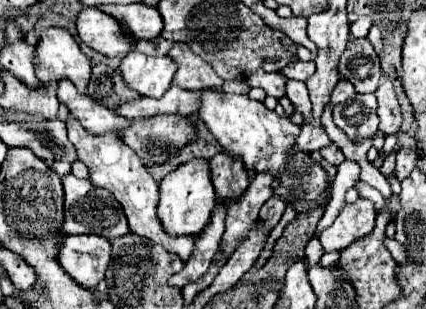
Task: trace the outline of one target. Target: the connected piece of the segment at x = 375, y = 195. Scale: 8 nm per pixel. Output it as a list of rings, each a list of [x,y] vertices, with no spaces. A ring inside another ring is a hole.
[[[360,179],[355,183],[354,187],[359,191],[358,194],[360,197],[369,199],[374,203],[377,214],[385,209],[385,199],[375,188],[367,185]]]

